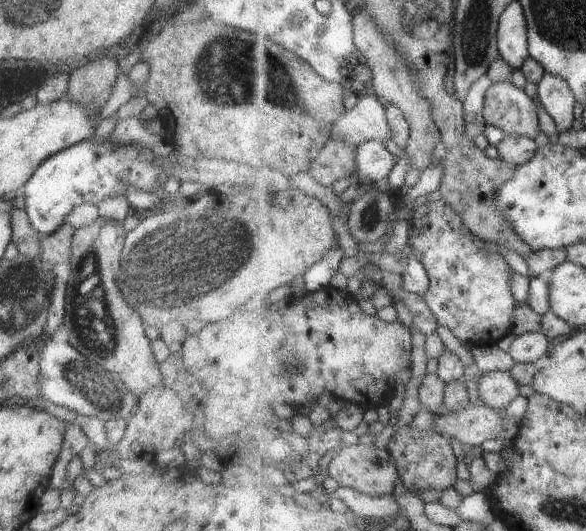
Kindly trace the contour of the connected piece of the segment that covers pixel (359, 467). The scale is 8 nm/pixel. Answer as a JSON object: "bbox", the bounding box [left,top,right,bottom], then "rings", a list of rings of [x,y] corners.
{"bbox":[327,444,400,496],"rings":[[[373,444],[346,445],[334,455],[327,468],[327,475],[334,478],[340,486],[351,487],[370,496],[393,494],[399,482],[400,469],[392,452],[377,448]]]}

